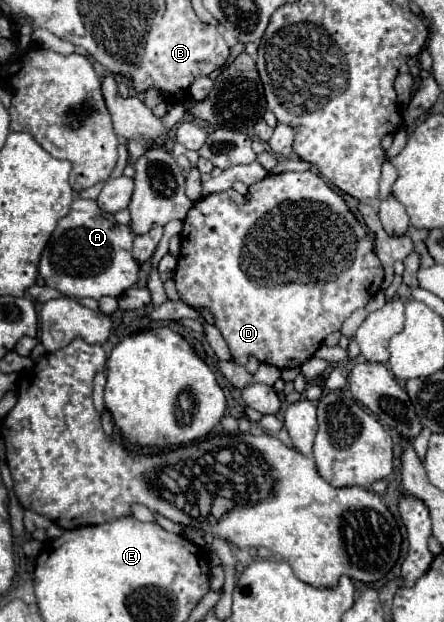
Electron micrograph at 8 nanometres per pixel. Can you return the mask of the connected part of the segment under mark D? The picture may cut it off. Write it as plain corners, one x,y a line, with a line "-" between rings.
303,171
303,173
279,173
279,175
267,175
263,181
253,183
251,189
251,201
245,203
245,197
241,197
241,193
237,193
235,189
223,191
223,193
211,193
203,199
199,199
187,213
185,221
183,221
183,231
181,231
181,253
177,259
177,267
175,267
175,285
177,291
181,295
181,301
191,305
193,309
209,309
209,313
213,315
215,327
221,331
223,339
229,345
231,351
231,361
235,365
247,365
249,357
255,357
261,363
285,369
285,367
301,367
307,359
311,359
315,355
315,351
319,349
319,345
323,343
323,339
333,333
339,331
343,321
355,311
361,309
369,303
369,299
381,289
383,283
383,267
381,261
377,259
377,255
373,253
371,247
371,239
365,231
365,227
353,217
353,213
349,211
349,207
345,205
343,197
339,193
335,193
333,189
329,189
329,185
313,171

